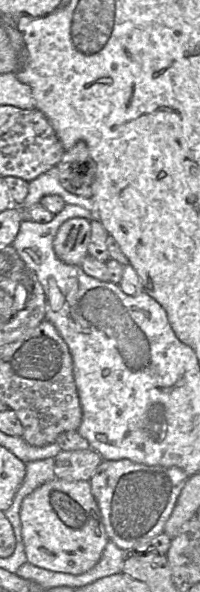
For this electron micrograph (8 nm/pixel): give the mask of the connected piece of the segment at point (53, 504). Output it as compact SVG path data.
M53 479L26 496L20 508L27 562L52 572L81 575L100 560L109 542L89 481Z

